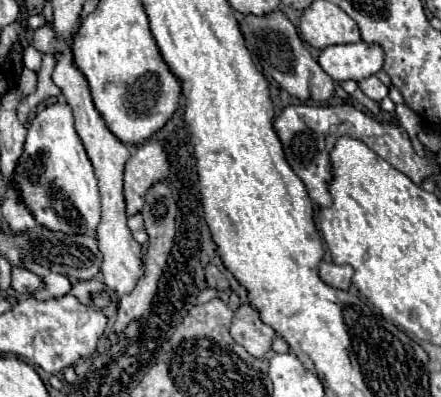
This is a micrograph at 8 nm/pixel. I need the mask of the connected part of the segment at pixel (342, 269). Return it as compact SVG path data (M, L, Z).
M325 260L325 262L319 264L319 274L327 284L331 284L335 288L341 288L341 290L349 290L353 268L347 266L347 264L339 266L339 264L333 264L333 262Z

